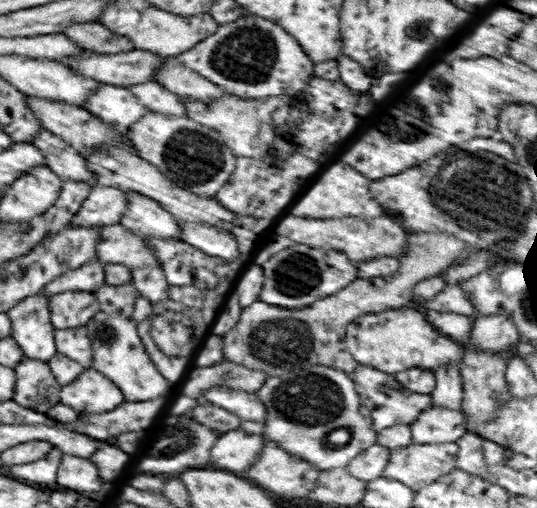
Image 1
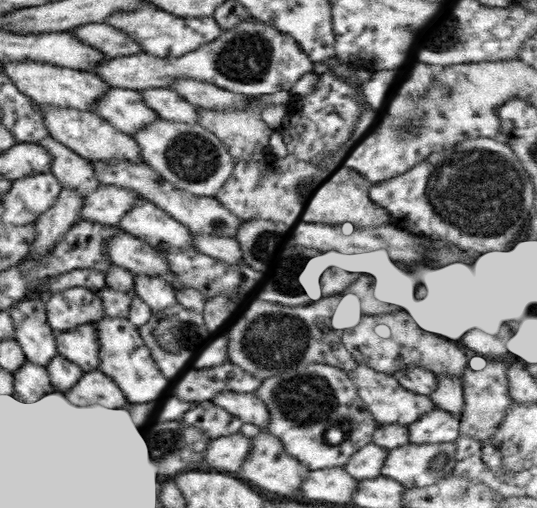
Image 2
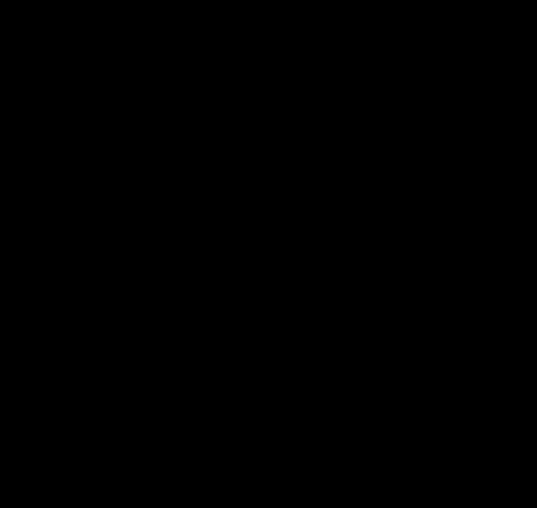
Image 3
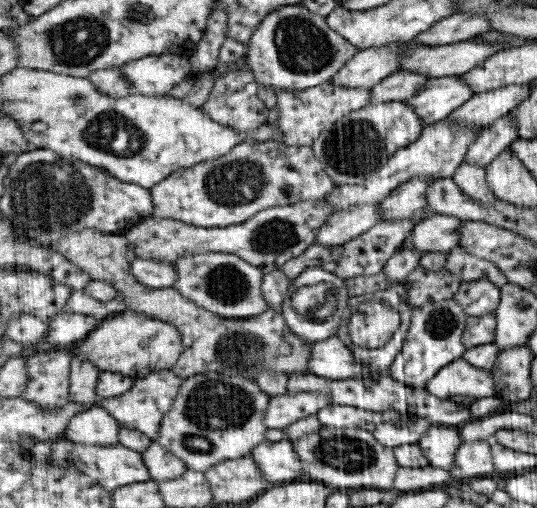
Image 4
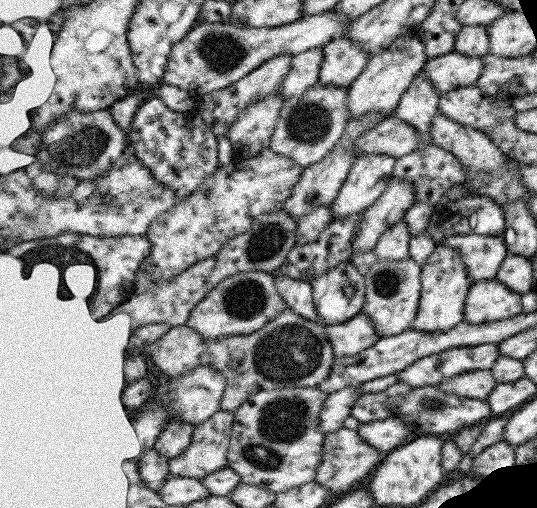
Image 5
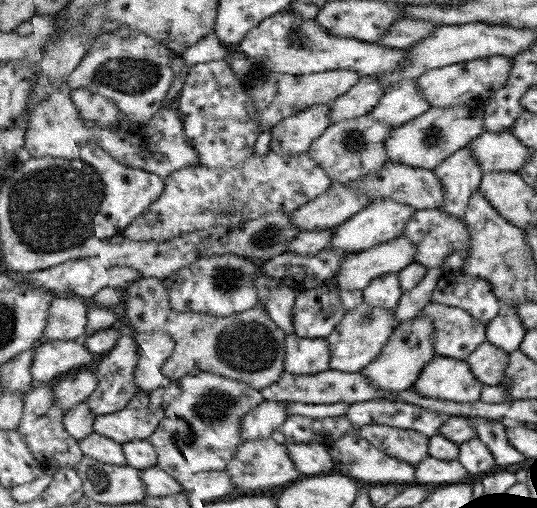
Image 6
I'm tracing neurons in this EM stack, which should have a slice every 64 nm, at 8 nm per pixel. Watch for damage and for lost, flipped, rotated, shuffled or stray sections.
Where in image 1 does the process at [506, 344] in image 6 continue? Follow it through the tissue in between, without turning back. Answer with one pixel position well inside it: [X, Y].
[30, 331]

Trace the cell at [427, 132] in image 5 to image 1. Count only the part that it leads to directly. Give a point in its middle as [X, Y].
[64, 162]

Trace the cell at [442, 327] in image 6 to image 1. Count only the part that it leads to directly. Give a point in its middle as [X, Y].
[72, 343]

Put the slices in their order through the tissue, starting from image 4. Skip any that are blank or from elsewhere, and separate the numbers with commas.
4, 1, 2, 5, 6

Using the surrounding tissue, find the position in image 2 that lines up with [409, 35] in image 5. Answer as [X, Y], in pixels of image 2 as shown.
[59, 112]

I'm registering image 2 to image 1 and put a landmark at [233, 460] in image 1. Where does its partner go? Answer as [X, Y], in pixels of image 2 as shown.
[235, 461]

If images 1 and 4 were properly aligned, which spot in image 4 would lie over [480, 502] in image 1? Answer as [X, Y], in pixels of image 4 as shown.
[51, 506]

